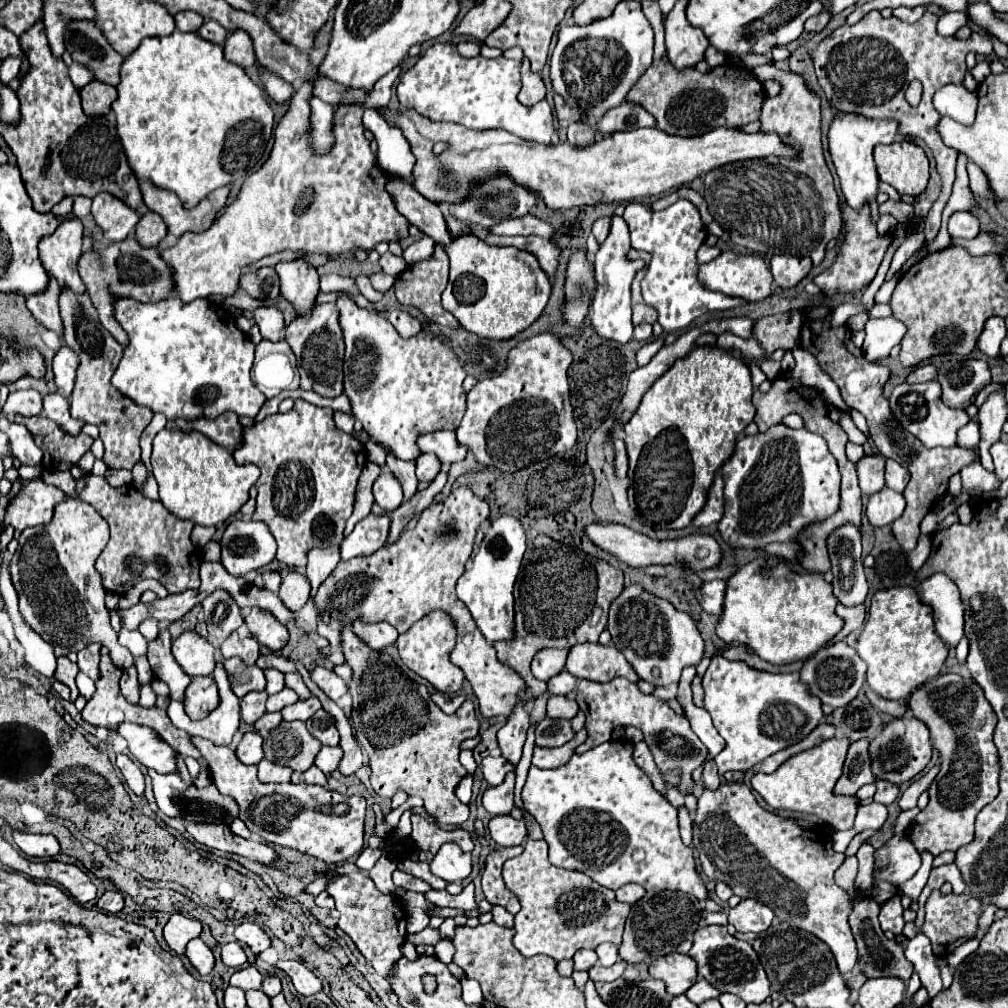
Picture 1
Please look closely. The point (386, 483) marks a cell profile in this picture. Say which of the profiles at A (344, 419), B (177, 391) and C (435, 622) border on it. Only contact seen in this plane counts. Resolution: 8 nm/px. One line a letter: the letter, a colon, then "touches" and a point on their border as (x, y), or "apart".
A: apart
B: apart
C: apart

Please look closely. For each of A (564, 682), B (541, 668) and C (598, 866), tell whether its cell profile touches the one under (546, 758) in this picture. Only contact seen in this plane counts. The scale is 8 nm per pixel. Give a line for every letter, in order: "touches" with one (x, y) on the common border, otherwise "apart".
A: apart
B: apart
C: touches (555, 767)

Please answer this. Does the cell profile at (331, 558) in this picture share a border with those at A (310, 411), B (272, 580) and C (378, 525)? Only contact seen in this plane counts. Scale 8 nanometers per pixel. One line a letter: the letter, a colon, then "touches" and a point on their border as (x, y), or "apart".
A: touches (317, 547)
B: apart
C: touches (339, 553)

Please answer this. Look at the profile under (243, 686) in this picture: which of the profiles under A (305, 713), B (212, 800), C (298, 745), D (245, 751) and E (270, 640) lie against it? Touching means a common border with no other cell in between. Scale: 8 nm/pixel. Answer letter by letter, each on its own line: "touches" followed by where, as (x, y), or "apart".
A: apart
B: apart
C: apart
D: apart
E: apart

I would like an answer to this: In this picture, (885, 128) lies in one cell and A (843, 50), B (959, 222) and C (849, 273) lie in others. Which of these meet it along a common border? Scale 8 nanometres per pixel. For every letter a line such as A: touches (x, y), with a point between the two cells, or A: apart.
A: touches (872, 118)
B: apart
C: touches (855, 207)

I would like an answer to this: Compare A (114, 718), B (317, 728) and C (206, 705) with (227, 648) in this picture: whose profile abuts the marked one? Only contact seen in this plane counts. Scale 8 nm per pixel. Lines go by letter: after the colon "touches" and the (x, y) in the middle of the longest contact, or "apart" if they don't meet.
A: apart
B: apart
C: apart

